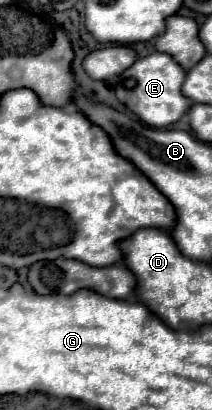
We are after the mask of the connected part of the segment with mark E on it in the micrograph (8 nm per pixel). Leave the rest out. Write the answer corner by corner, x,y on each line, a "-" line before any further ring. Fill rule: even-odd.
152,53
148,57
138,59
130,69
120,75
120,81
116,85
116,97
146,125
170,127
172,123
180,121
192,107
192,101
182,95
184,79
186,71
172,57
168,57
166,53

